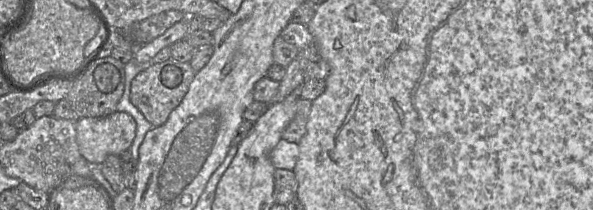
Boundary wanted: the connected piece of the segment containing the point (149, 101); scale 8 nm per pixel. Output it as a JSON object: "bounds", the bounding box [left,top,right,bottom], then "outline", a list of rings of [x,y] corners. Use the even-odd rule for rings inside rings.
{"bounds":[131,58,196,127],"outline":[[[172,58],[151,64],[138,73],[132,81],[131,102],[153,127],[161,126],[183,100],[196,73],[189,62],[180,62]]]}

